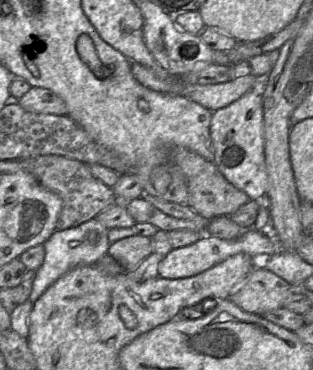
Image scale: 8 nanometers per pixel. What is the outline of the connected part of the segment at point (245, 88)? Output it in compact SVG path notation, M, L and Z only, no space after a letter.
M252 72L247 76L217 84L190 84L178 78L173 81L181 85L181 91L172 94L181 94L212 112L229 105L258 86L258 78Z

